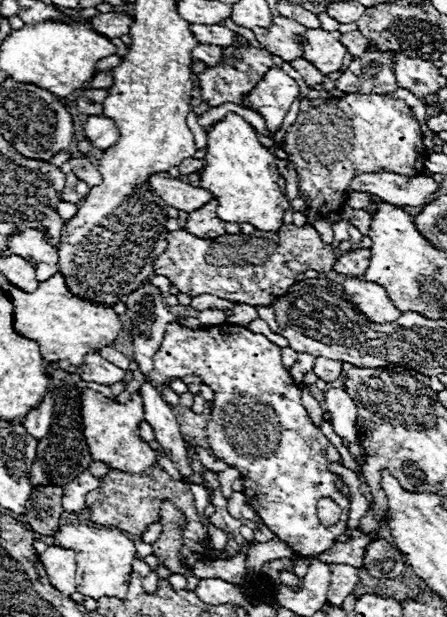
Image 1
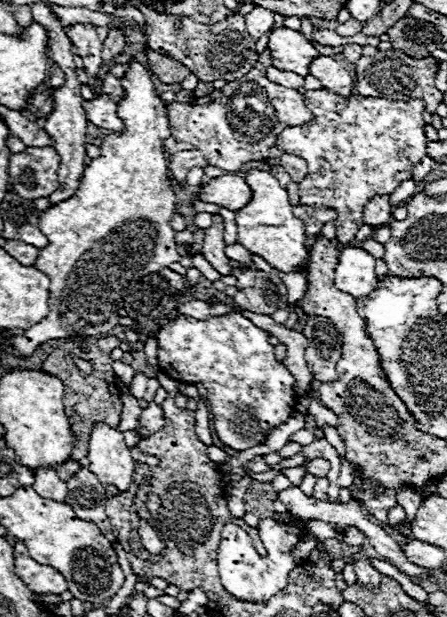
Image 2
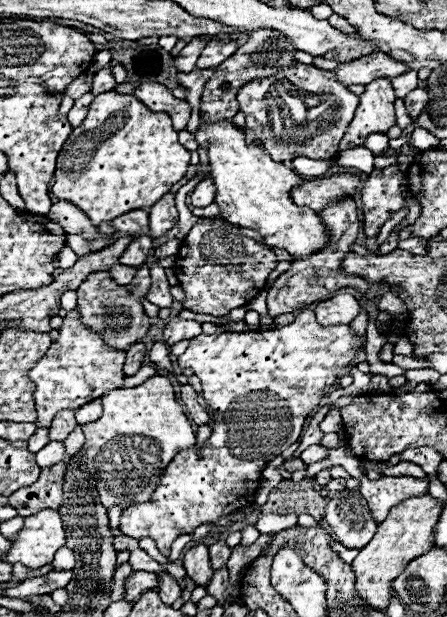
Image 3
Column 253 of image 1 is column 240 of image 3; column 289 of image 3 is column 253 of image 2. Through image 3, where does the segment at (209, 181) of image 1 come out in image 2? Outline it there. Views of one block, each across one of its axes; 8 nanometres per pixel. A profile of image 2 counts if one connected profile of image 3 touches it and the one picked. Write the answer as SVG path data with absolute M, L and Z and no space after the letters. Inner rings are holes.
M250 168L244 176L246 184L254 188L254 196L250 198L250 204L242 206L236 212L236 226L238 226L238 244L248 248L250 252L262 256L268 260L274 268L282 272L294 272L292 266L298 266L306 260L306 234L304 234L304 224L292 214L292 206L288 200L286 190L278 184L278 180L258 168Z

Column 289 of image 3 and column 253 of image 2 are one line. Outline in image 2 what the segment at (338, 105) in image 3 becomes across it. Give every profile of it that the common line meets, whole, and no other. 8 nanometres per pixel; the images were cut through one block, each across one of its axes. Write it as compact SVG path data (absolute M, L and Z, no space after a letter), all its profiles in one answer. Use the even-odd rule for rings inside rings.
M260 62L242 80L228 82L224 88L214 90L204 98L196 98L190 104L170 102L166 106L172 128L170 138L164 142L166 152L200 150L202 156L206 156L208 166L226 172L236 172L246 162L268 158L282 128L306 124L312 118L304 104L304 96L294 88L282 88L280 84L266 80L266 68Z

